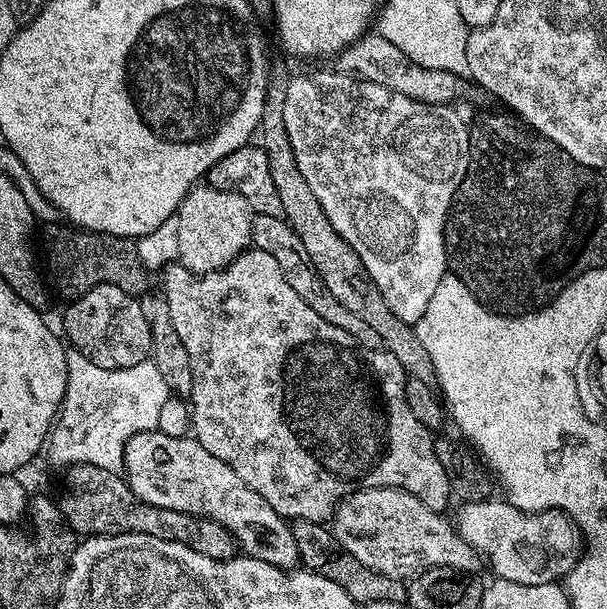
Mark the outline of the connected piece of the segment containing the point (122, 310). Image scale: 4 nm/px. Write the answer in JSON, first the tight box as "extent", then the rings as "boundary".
{"extent":[64,285,150,369],"boundary":[[[97,285],[83,297],[73,298],[66,309],[64,337],[77,352],[105,369],[127,369],[150,356],[150,318],[135,294],[120,291],[120,287]]]}

